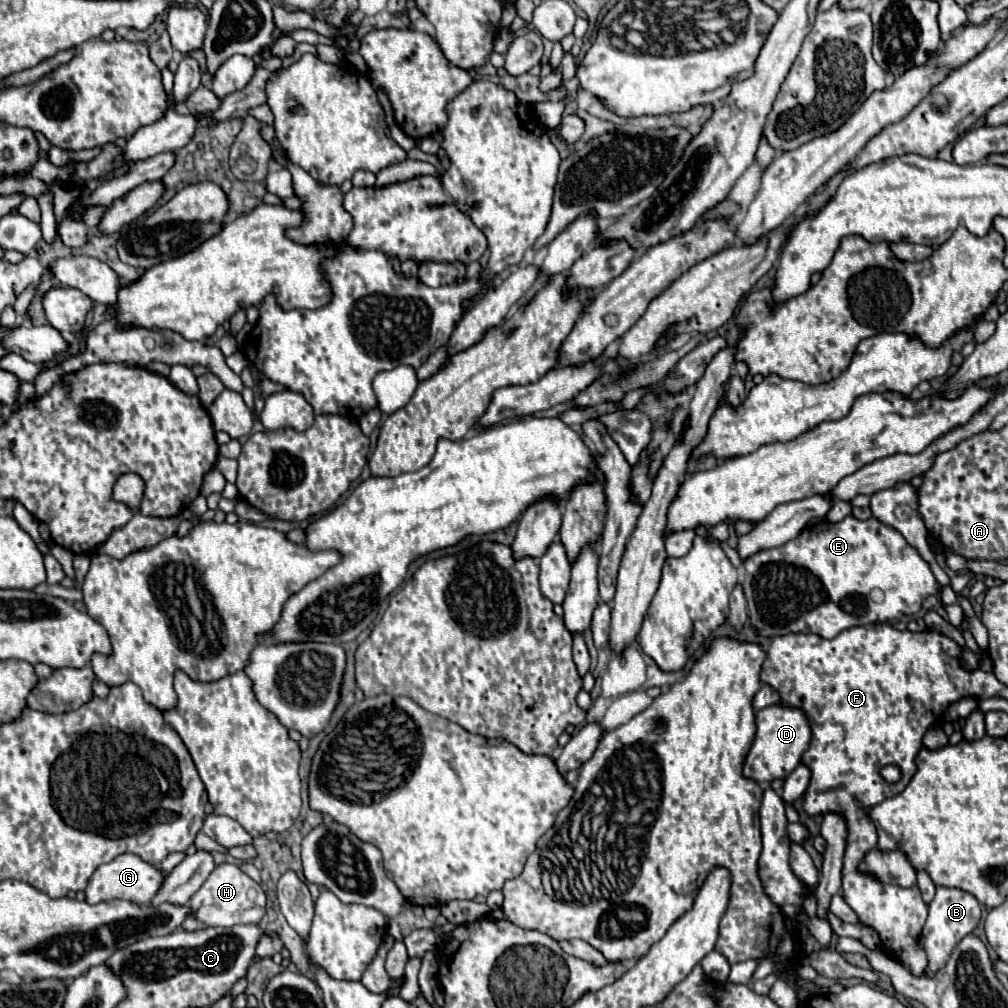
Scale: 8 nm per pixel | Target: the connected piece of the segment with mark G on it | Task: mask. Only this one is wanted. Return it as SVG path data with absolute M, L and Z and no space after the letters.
M121 854L113 862L107 862L105 866L99 866L93 872L93 878L89 878L89 886L85 888L85 896L89 904L99 904L115 898L131 900L135 904L149 904L163 886L163 882L165 882L165 872L161 868L151 866L137 854Z

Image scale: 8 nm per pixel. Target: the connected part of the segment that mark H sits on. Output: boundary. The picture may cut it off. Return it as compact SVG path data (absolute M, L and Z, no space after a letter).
M219 864L203 886L191 898L193 918L185 920L183 930L197 930L207 926L235 926L257 924L265 916L265 892L235 864Z

